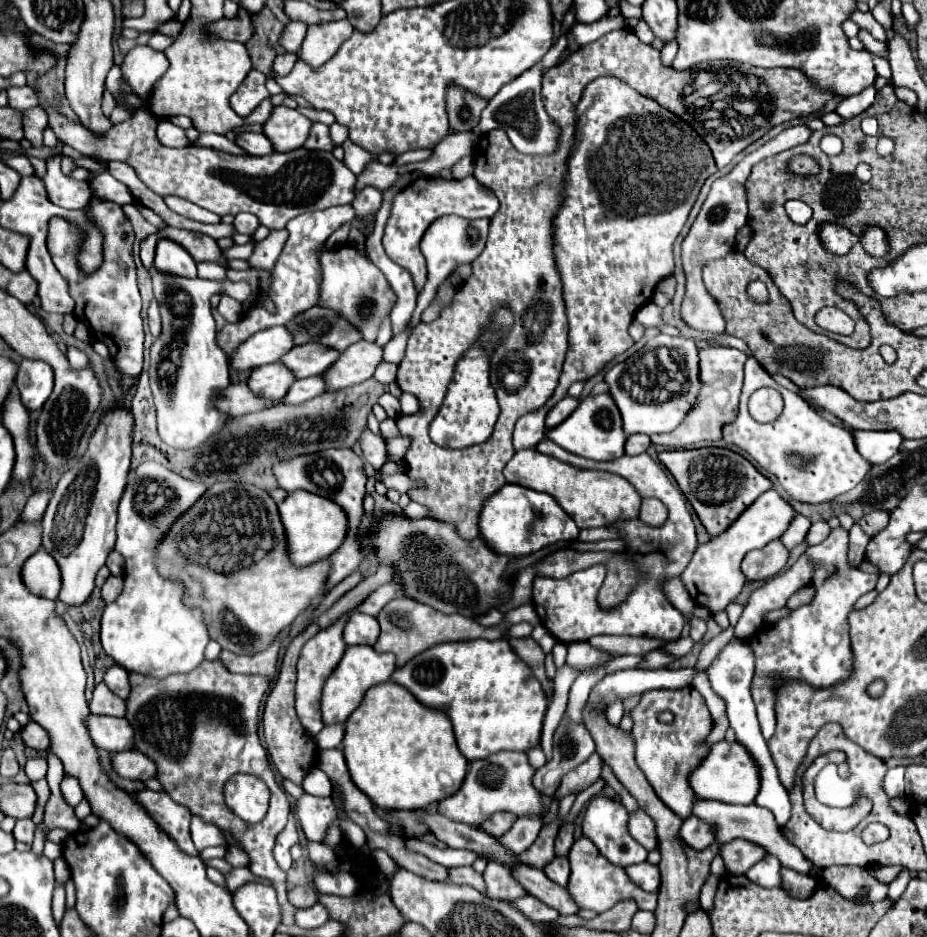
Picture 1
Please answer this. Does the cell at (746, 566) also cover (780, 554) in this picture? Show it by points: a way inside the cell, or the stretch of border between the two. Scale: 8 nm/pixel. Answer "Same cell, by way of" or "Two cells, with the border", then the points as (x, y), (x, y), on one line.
Same cell, by way of (762, 556)

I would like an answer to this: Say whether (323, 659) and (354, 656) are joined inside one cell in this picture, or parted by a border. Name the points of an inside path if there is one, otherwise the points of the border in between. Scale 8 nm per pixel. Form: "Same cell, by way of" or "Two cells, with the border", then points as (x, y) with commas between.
Two cells, with the border (324, 726), (321, 721), (320, 712), (322, 690), (327, 677), (329, 677), (330, 672), (333, 672), (334, 666), (337, 666), (348, 646)

